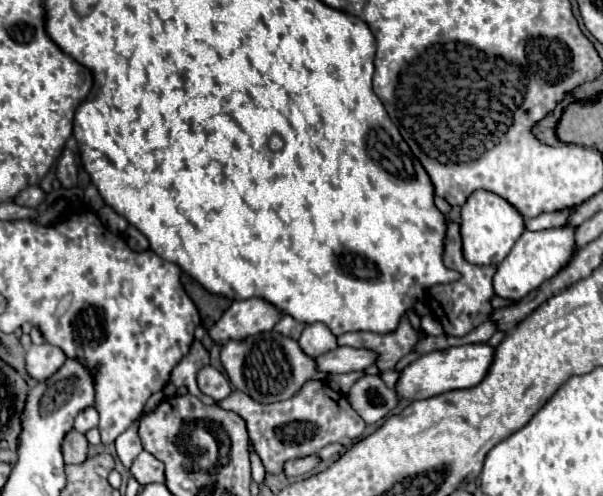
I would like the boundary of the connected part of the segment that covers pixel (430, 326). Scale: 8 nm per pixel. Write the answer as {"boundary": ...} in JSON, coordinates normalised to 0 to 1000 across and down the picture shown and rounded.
{"boundary":[[[705,635],[698,641],[700,667],[715,677],[728,677],[736,673],[735,659],[728,645],[716,635]]]}

